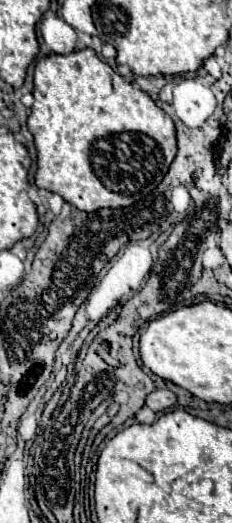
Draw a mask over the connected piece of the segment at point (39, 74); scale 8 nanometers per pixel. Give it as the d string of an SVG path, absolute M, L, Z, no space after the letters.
M75 50L67 56L49 54L35 64L35 104L29 114L29 130L35 136L37 164L35 184L61 194L79 210L95 212L99 208L125 208L153 192L167 174L175 154L173 120L145 94L123 80L95 50Z

